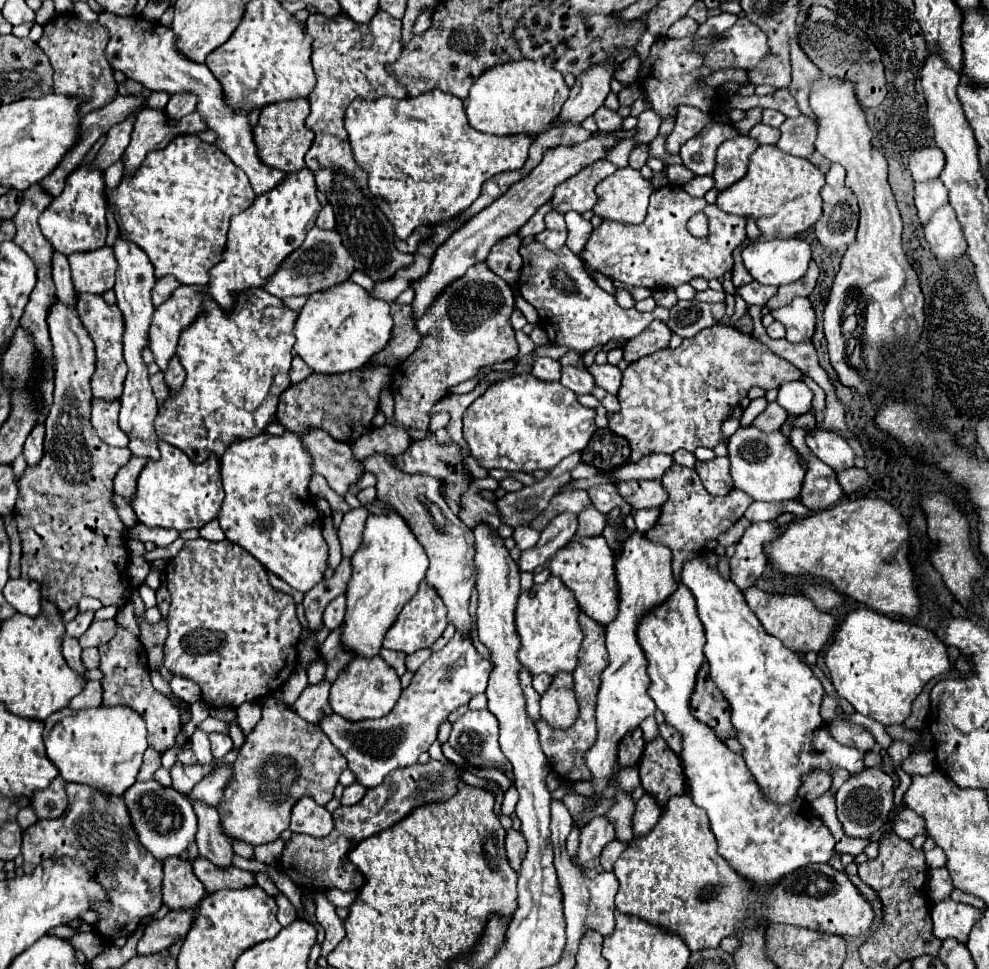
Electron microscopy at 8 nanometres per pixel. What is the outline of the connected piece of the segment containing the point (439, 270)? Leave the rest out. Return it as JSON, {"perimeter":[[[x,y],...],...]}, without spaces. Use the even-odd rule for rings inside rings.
{"perimeter":[[[594,137],[574,145],[574,147],[554,147],[548,149],[544,153],[544,159],[540,161],[540,165],[522,181],[514,183],[500,199],[496,199],[490,207],[486,207],[484,211],[480,211],[478,215],[474,215],[470,221],[466,221],[460,229],[456,229],[434,253],[434,259],[430,263],[428,273],[420,279],[420,281],[412,281],[412,289],[416,293],[414,303],[412,303],[412,311],[414,311],[414,319],[420,319],[426,309],[430,309],[432,301],[436,297],[440,297],[440,293],[444,293],[446,285],[460,279],[472,265],[486,261],[486,255],[490,253],[490,249],[504,237],[514,235],[520,231],[520,227],[538,211],[538,207],[542,207],[544,203],[548,203],[554,195],[554,187],[562,181],[566,181],[568,177],[576,175],[584,165],[590,165],[598,159],[604,159],[604,149],[606,147],[614,147],[618,141],[614,137]]]}

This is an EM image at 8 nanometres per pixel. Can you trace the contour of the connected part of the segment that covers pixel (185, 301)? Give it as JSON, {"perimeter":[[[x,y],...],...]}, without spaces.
{"perimeter":[[[182,285],[172,293],[172,297],[166,303],[156,307],[156,313],[150,325],[150,349],[154,347],[154,361],[162,371],[168,367],[168,361],[176,353],[180,331],[202,313],[200,293],[206,293],[206,291],[208,291],[206,287]]]}

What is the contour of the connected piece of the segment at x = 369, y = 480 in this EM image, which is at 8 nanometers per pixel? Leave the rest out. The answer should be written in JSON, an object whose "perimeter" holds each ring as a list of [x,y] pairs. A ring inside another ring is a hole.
{"perimeter":[[[366,471],[366,473],[362,475],[361,479],[350,487],[346,495],[356,496],[361,490],[376,486],[375,480],[375,475]]]}

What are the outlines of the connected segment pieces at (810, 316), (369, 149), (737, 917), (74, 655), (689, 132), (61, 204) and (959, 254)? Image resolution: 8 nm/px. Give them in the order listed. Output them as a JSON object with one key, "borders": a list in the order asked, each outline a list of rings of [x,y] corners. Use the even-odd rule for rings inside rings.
{"borders":[[[[796,297],[790,305],[772,311],[774,319],[784,323],[786,339],[790,343],[810,341],[816,327],[816,313],[808,297]]],[[[434,89],[434,91],[428,91],[428,93],[422,93],[418,97],[406,97],[406,99],[394,99],[394,97],[382,97],[378,101],[354,101],[348,111],[346,111],[346,131],[348,131],[348,141],[350,141],[350,147],[352,147],[352,153],[354,153],[354,159],[360,163],[362,169],[366,169],[368,173],[368,187],[372,191],[372,195],[376,197],[380,209],[386,213],[386,217],[390,219],[390,223],[394,225],[394,231],[400,239],[406,239],[416,227],[420,225],[428,225],[428,223],[440,223],[440,221],[448,221],[452,217],[456,217],[458,213],[462,213],[464,209],[468,209],[480,195],[480,189],[484,185],[486,179],[502,173],[502,171],[514,171],[514,169],[520,169],[526,159],[528,159],[528,149],[530,145],[534,143],[536,137],[492,137],[492,135],[486,135],[486,133],[480,133],[476,129],[472,129],[468,125],[468,119],[466,119],[466,113],[464,113],[464,103],[450,95],[450,93],[444,93],[440,89]]],[[[690,795],[672,797],[666,803],[656,827],[642,839],[628,843],[628,849],[614,863],[614,875],[620,881],[620,889],[616,895],[618,911],[626,915],[636,915],[666,933],[682,937],[690,951],[704,951],[708,947],[718,947],[724,937],[736,933],[738,921],[742,921],[746,915],[748,921],[752,923],[764,923],[764,925],[788,923],[788,925],[808,927],[832,935],[862,935],[874,923],[872,905],[850,881],[846,871],[838,871],[832,865],[824,865],[824,863],[798,869],[786,875],[776,885],[774,891],[770,889],[764,895],[756,895],[752,887],[746,885],[746,881],[736,871],[732,871],[732,867],[718,855],[716,839],[714,833],[710,831],[708,817],[704,809],[700,809],[692,801]]],[[[64,637],[64,643],[62,643],[62,653],[64,653],[64,659],[68,661],[70,669],[74,669],[82,681],[86,683],[86,671],[82,667],[82,661],[80,661],[80,655],[82,655],[82,647],[78,645],[78,639],[72,639],[72,637]]],[[[680,105],[678,117],[676,117],[676,127],[674,127],[672,135],[666,139],[668,153],[678,153],[680,145],[684,145],[684,141],[692,139],[696,133],[700,133],[700,129],[708,121],[710,121],[710,115],[702,113],[700,109],[694,109],[694,107],[688,107],[688,105]]],[[[80,165],[68,175],[64,191],[40,215],[40,229],[52,243],[52,247],[64,255],[76,251],[94,251],[106,243],[106,183],[104,171],[92,165]]],[[[950,205],[940,207],[924,229],[930,251],[940,261],[958,261],[966,255],[966,239]]]]}

